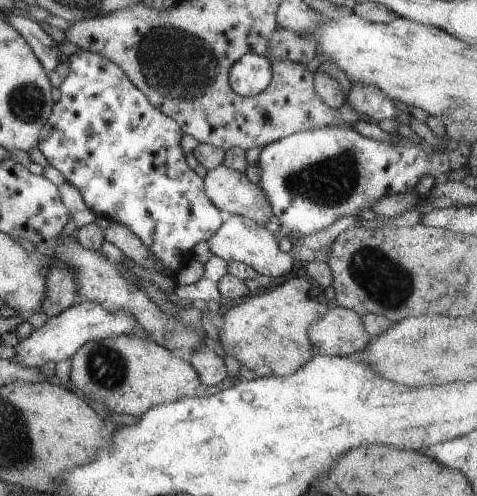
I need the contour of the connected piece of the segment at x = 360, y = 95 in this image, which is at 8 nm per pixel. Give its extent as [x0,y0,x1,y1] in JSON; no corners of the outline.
[346,83,396,121]

